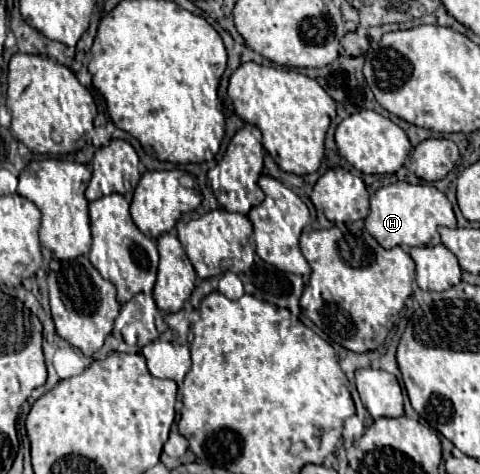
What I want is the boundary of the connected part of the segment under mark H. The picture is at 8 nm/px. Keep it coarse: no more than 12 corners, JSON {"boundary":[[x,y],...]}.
{"boundary":[[405,181],[371,197],[365,229],[383,249],[425,247],[455,227],[445,193]]}

